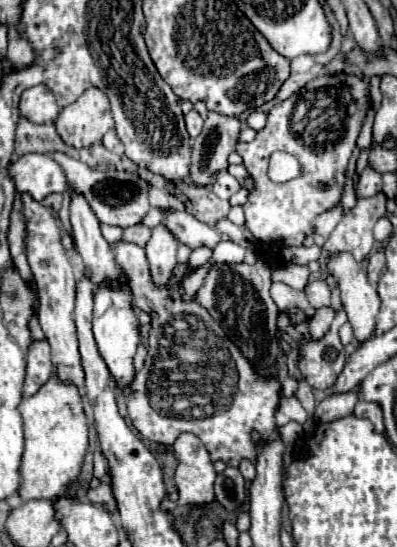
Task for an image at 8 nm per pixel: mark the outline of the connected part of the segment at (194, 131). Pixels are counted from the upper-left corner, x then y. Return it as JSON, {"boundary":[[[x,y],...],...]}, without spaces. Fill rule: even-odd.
{"boundary":[[[192,109],[192,111],[186,115],[186,129],[188,129],[188,133],[190,133],[190,137],[192,137],[192,139],[196,139],[196,137],[198,137],[198,133],[200,133],[202,125],[204,125],[202,117]]]}

